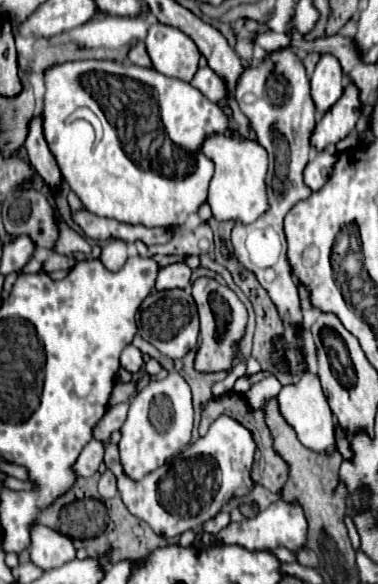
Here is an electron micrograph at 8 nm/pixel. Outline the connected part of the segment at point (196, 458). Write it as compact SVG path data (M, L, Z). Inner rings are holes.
M221 415L205 437L191 443L171 461L167 461L165 471L161 467L153 473L145 475L143 481L131 481L119 461L119 450L116 444L107 445L105 449L105 465L117 477L117 489L121 493L127 509L151 525L157 535L167 539L181 535L183 531L199 531L205 521L215 517L217 509L221 509L229 497L239 497L249 493L253 481L249 477L249 469L254 462L256 444L249 429L241 423L233 421L227 415ZM217 485L217 493L215 493Z

